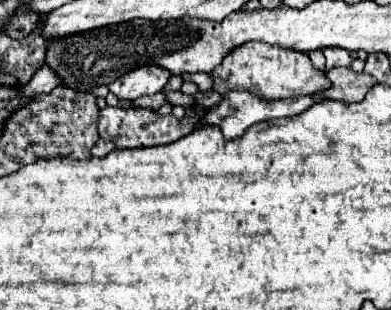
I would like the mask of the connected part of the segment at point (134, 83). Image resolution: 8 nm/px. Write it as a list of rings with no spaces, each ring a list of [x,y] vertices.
[[[145,65],[141,69],[129,71],[125,77],[119,77],[109,85],[109,91],[117,99],[129,99],[135,101],[143,95],[155,95],[165,87],[171,73],[167,69],[161,69],[157,65]]]

